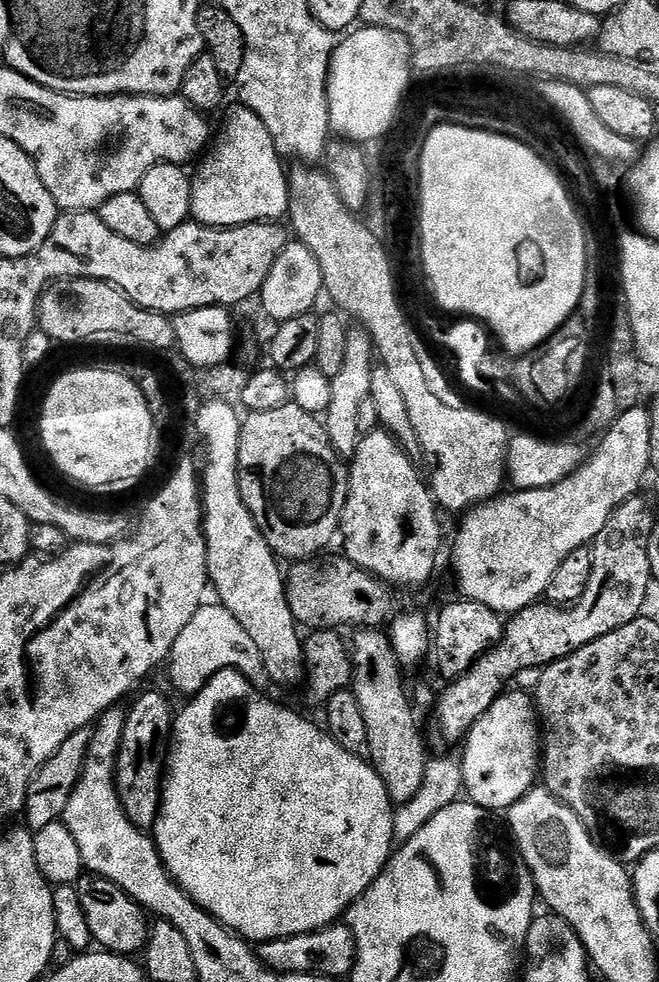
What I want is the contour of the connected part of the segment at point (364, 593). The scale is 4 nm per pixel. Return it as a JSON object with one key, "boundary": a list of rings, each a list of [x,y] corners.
{"boundary":[[[342,554],[327,556],[325,555],[319,560],[313,558],[295,561],[289,567],[291,569],[287,569],[285,575],[287,604],[290,606],[291,613],[294,614],[297,625],[315,631],[342,630],[344,626],[354,626],[353,628],[362,630],[374,630],[380,626],[380,612],[384,616],[389,615],[388,617],[393,615],[391,594],[384,592],[380,596],[381,581],[371,573],[363,571],[352,560]]]}

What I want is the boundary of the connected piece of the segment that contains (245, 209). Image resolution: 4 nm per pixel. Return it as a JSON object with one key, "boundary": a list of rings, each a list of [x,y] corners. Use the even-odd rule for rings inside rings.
{"boundary":[[[236,106],[195,165],[191,219],[211,228],[283,221],[288,215],[288,176],[283,163],[262,118],[254,110]]]}

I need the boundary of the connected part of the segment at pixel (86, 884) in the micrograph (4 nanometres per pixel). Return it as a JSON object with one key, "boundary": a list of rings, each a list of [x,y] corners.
{"boundary":[[[85,874],[76,881],[74,887],[78,890],[78,902],[82,902],[93,941],[103,951],[129,958],[143,953],[144,945],[148,942],[150,916],[138,902],[134,902],[118,886],[114,886],[114,882],[101,876]]]}

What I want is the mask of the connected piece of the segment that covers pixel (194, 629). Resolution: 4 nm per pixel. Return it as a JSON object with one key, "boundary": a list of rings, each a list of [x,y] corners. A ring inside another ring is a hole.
{"boundary":[[[208,602],[197,610],[194,618],[190,618],[190,626],[178,634],[178,642],[174,642],[167,668],[169,667],[168,676],[172,679],[173,686],[184,698],[191,698],[202,690],[208,679],[222,670],[233,668],[252,678],[263,666],[258,646],[254,646],[254,638],[242,630],[242,622],[238,622],[238,618],[234,618],[234,614],[230,614],[230,610],[226,610],[223,604]]]}

